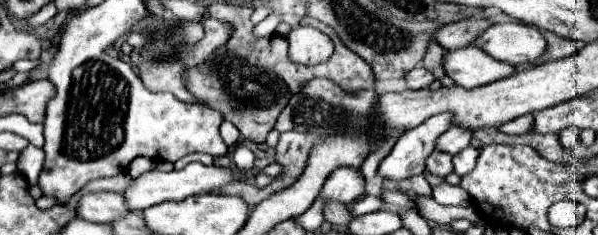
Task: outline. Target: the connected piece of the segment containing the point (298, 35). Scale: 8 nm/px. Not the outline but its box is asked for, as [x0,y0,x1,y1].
[287,26,333,64]

